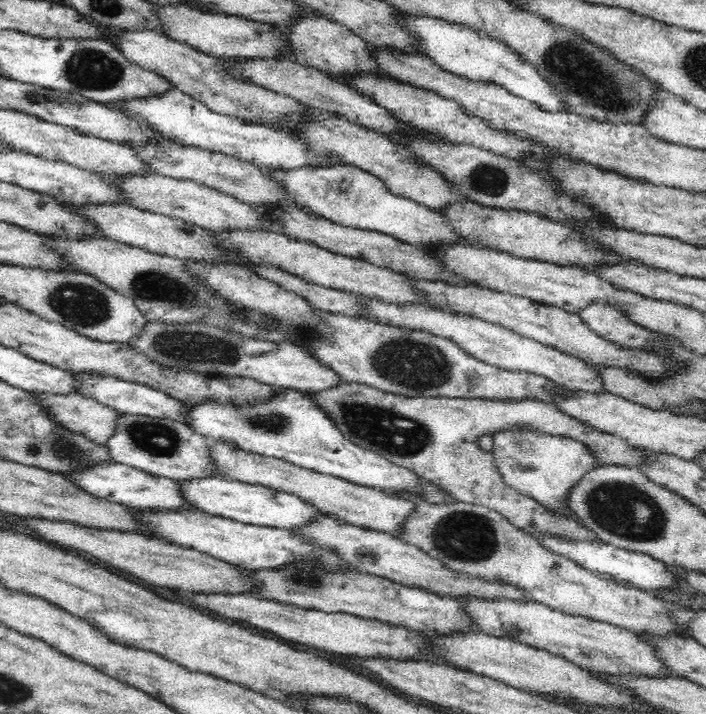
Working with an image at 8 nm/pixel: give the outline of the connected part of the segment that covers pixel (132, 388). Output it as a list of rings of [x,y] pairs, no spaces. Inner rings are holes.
[[[72,372],[72,377],[74,377],[74,383],[76,383],[76,393],[92,398],[99,404],[118,413],[128,412],[129,414],[140,414],[141,416],[160,416],[187,425],[188,417],[184,415],[186,409],[180,405],[180,401],[148,384],[131,382],[118,376],[107,376],[98,372]]]

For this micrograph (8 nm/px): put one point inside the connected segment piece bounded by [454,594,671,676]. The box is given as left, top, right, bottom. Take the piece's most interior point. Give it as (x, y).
(597, 646)

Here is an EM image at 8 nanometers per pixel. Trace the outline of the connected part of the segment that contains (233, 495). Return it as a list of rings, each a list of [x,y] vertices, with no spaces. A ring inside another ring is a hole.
[[[220,475],[192,477],[175,481],[179,486],[179,495],[183,501],[194,509],[223,518],[230,518],[244,524],[267,526],[272,528],[289,528],[322,516],[311,504],[302,502],[293,494],[276,492],[260,484],[246,484]]]

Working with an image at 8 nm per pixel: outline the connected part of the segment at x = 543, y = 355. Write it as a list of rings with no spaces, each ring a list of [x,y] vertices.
[[[358,294],[357,312],[368,321],[388,324],[412,331],[424,331],[434,336],[446,338],[457,344],[468,356],[481,360],[486,364],[499,367],[506,371],[531,373],[548,378],[554,384],[564,388],[576,388],[585,392],[600,392],[604,390],[604,380],[596,375],[586,361],[566,354],[554,347],[530,340],[513,330],[496,323],[480,320],[472,315],[452,312],[450,309],[439,309],[422,303],[396,303]]]

